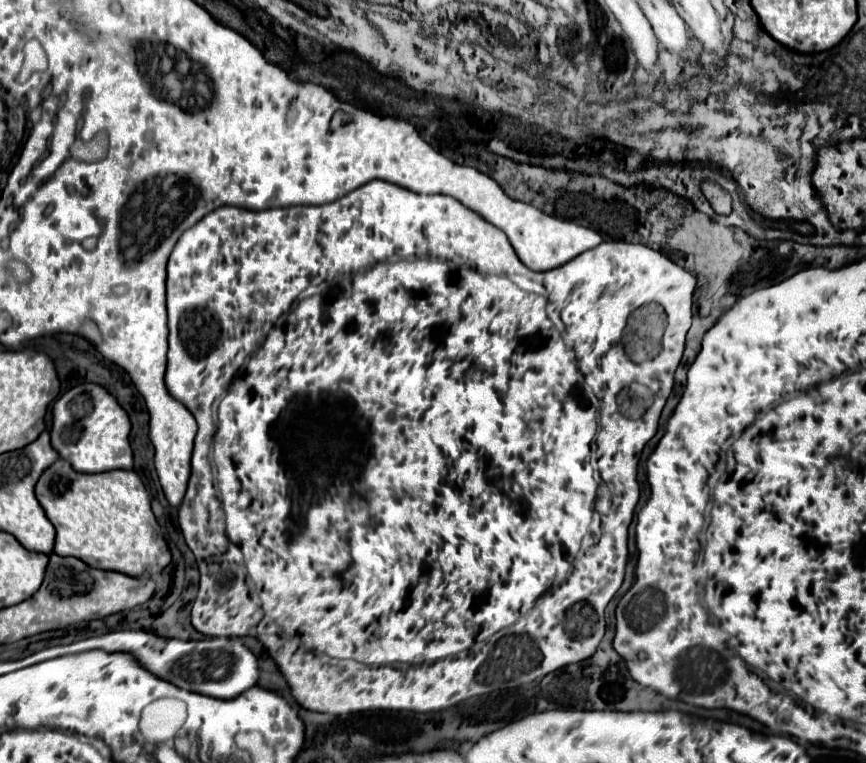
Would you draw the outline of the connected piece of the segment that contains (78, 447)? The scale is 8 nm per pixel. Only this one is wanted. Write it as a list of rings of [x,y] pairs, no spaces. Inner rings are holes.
[[[83,383],[69,389],[63,397],[59,397],[53,405],[53,435],[51,445],[59,451],[63,459],[67,459],[75,471],[79,473],[103,473],[111,469],[133,469],[133,453],[129,445],[131,421],[127,411],[117,403],[117,399],[97,383]]]

